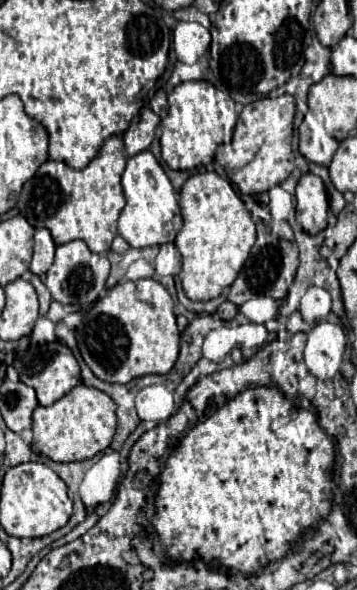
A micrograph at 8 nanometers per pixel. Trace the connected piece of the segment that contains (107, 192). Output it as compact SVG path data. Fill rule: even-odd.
M109 137L95 159L83 169L71 169L61 161L45 161L35 177L23 185L17 207L35 229L49 229L55 245L81 239L93 253L107 253L117 235L119 213L125 207L125 195L121 189L123 169L123 141L121 137Z

